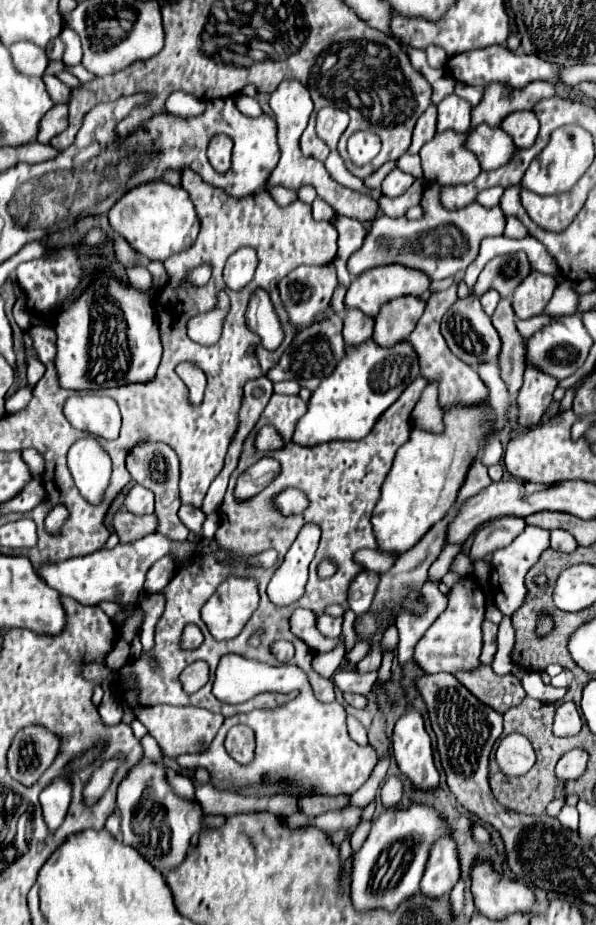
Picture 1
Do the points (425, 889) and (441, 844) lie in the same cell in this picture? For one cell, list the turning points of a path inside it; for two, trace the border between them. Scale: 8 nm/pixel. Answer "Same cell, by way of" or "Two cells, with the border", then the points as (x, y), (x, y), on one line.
Same cell, by way of (432, 867)

